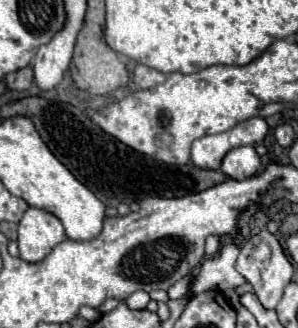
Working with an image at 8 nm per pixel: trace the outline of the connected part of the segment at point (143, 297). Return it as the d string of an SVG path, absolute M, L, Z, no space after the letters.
M136 291L126 299L126 305L130 309L144 309L150 303L150 295L146 291Z

